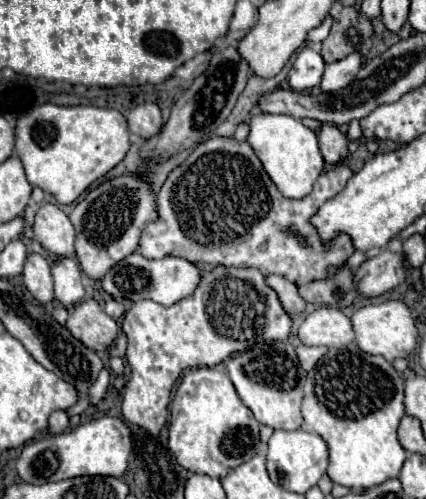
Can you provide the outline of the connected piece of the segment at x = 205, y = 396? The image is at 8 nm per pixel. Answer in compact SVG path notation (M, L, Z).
M196 368L186 372L176 388L170 412L168 448L182 468L212 478L224 478L236 466L258 454L258 428L258 420L244 408L224 370Z

